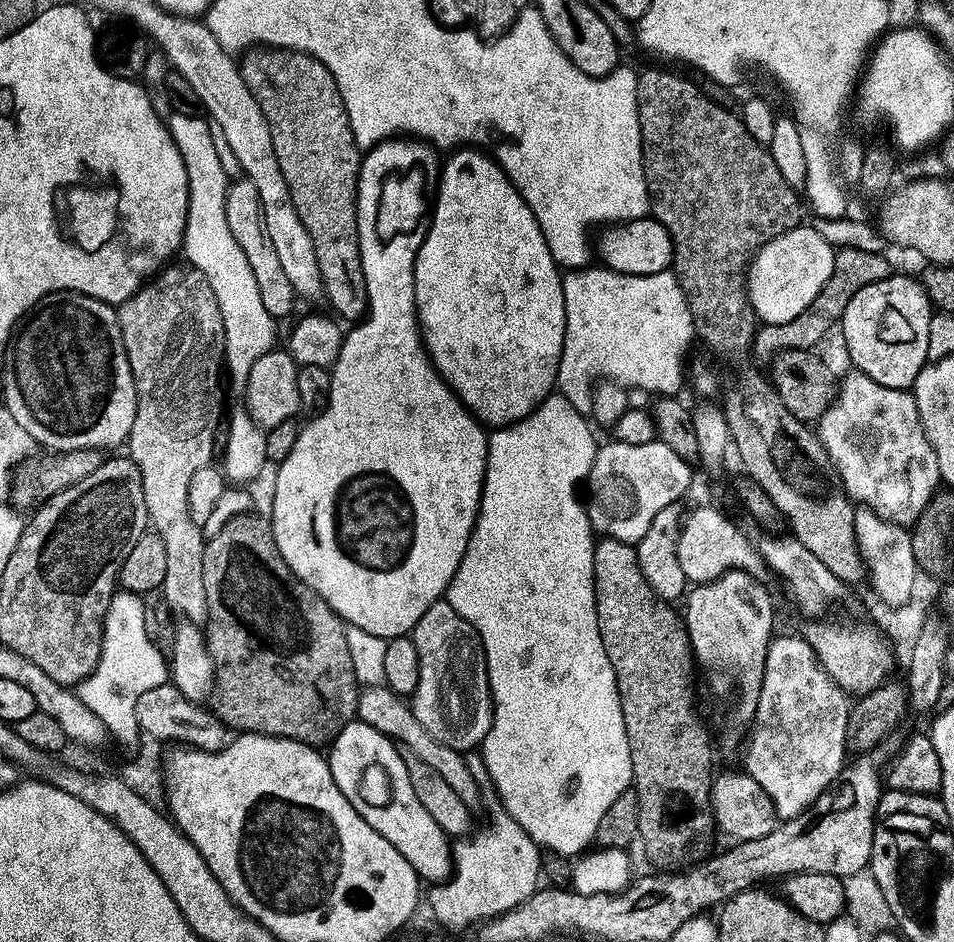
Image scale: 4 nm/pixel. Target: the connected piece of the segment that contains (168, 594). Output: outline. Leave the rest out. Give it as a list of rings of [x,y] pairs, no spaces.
[[[187,262],[176,263],[161,268],[130,299],[123,300],[116,308],[116,317],[136,383],[136,413],[134,426],[126,441],[126,452],[140,471],[151,531],[160,535],[166,546],[166,576],[162,594],[170,607],[181,612],[179,615],[183,619],[200,626],[208,618],[206,578],[202,578],[206,536],[201,525],[190,518],[190,478],[194,478],[196,471],[202,470],[202,466],[213,459],[212,443],[216,440],[216,427],[220,424],[220,372],[222,376],[225,367],[224,330],[218,299],[202,270],[193,268]]]

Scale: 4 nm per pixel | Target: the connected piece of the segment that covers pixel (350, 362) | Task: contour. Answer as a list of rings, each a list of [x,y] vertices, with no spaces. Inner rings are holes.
[[[389,138],[381,144],[367,149],[360,162],[360,177],[356,187],[356,213],[358,214],[358,238],[362,254],[362,289],[367,296],[366,318],[344,332],[344,341],[336,363],[331,365],[332,385],[330,398],[324,411],[311,417],[300,429],[294,450],[279,461],[276,472],[276,485],[272,488],[272,512],[270,519],[274,530],[274,542],[282,550],[286,566],[306,586],[310,586],[322,597],[344,621],[345,625],[361,627],[369,634],[390,641],[398,636],[408,636],[412,628],[447,593],[450,582],[468,549],[472,527],[480,513],[480,495],[484,489],[484,471],[488,461],[488,438],[479,420],[465,408],[455,392],[448,387],[440,373],[432,365],[428,350],[420,335],[420,325],[416,318],[416,295],[414,294],[414,266],[416,252],[428,233],[428,223],[432,221],[432,209],[441,161],[436,161],[437,149],[431,143],[419,138]]]

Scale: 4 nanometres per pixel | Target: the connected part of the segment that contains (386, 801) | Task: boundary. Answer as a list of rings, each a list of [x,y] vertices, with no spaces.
[[[357,718],[336,735],[328,750],[326,759],[330,774],[360,817],[410,862],[421,881],[447,880],[450,875],[449,837],[414,794],[401,749],[392,739]]]

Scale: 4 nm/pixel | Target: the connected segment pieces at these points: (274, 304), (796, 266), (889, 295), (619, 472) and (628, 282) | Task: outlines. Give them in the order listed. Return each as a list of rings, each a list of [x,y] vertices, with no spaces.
[[[236,178],[227,185],[224,194],[224,209],[226,210],[226,224],[234,234],[238,246],[242,246],[242,254],[246,254],[246,262],[250,262],[250,270],[254,270],[254,279],[258,284],[259,297],[272,317],[281,318],[292,312],[292,307],[298,302],[298,295],[292,288],[290,281],[282,270],[282,261],[274,250],[274,242],[264,229],[264,215],[260,209],[258,186],[247,178]]]
[[[810,226],[791,228],[786,234],[766,242],[756,251],[748,266],[748,297],[756,311],[757,321],[764,324],[790,322],[818,298],[826,278],[834,270],[834,248]]]
[[[896,272],[880,282],[871,283],[869,286],[864,286],[862,290],[858,290],[843,311],[843,318],[838,328],[839,331],[842,330],[848,356],[857,371],[866,374],[879,385],[886,386],[887,389],[909,391],[928,362],[929,328],[933,315],[934,308],[925,294],[923,283]]]
[[[610,440],[606,445],[599,445],[586,481],[590,492],[586,511],[593,531],[604,538],[638,544],[661,510],[676,504],[689,490],[691,468],[689,461],[659,440],[650,443]]]
[[[585,266],[565,271],[562,276],[562,290],[564,291],[564,301],[566,302],[566,334],[564,335],[564,345],[560,355],[560,365],[556,371],[556,382],[559,395],[564,396],[580,412],[588,414],[592,410],[592,394],[594,385],[601,378],[612,380],[615,384],[621,384],[623,388],[635,390],[641,388],[644,392],[656,392],[660,396],[676,396],[679,393],[680,383],[685,383],[686,372],[684,376],[684,355],[688,352],[688,347],[694,344],[694,333],[692,331],[692,315],[686,306],[686,298],[676,281],[676,273],[671,270],[665,270],[658,274],[649,276],[631,276],[616,272],[612,268],[603,266]]]

